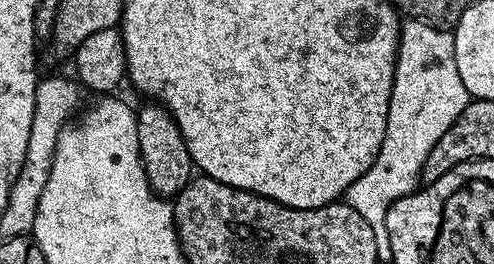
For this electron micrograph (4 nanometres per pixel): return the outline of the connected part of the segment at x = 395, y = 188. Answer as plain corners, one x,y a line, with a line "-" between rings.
424,26
421,30
405,29
400,35
400,49
396,52
396,79
392,81
392,103
388,106
388,127
382,140
382,148
369,170
358,180
354,180
354,184
350,184
346,195
348,205
353,206
370,223
377,240
385,237
384,221
389,206
397,198
405,198
417,189
416,178
418,182
424,161
430,156
434,144
438,144
438,140
452,127
454,120
462,116
469,101
466,84
462,84
462,76
458,76
452,34
449,31
435,30
432,26

